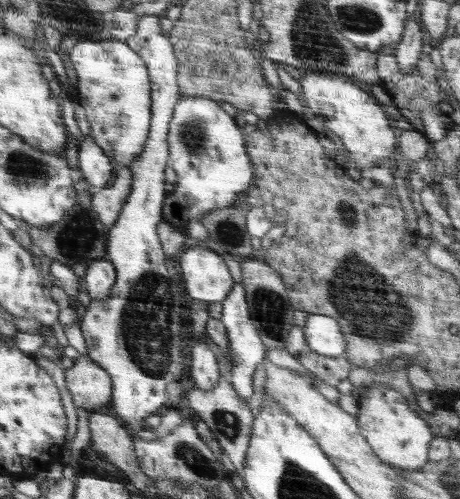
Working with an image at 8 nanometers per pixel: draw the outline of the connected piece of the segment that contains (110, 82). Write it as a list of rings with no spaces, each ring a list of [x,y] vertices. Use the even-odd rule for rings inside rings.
[[[115,38],[102,41],[76,41],[69,57],[79,81],[75,87],[78,93],[77,101],[85,108],[91,138],[101,147],[107,158],[117,160],[120,166],[130,165],[142,153],[150,132],[152,110],[149,68],[126,41]]]

